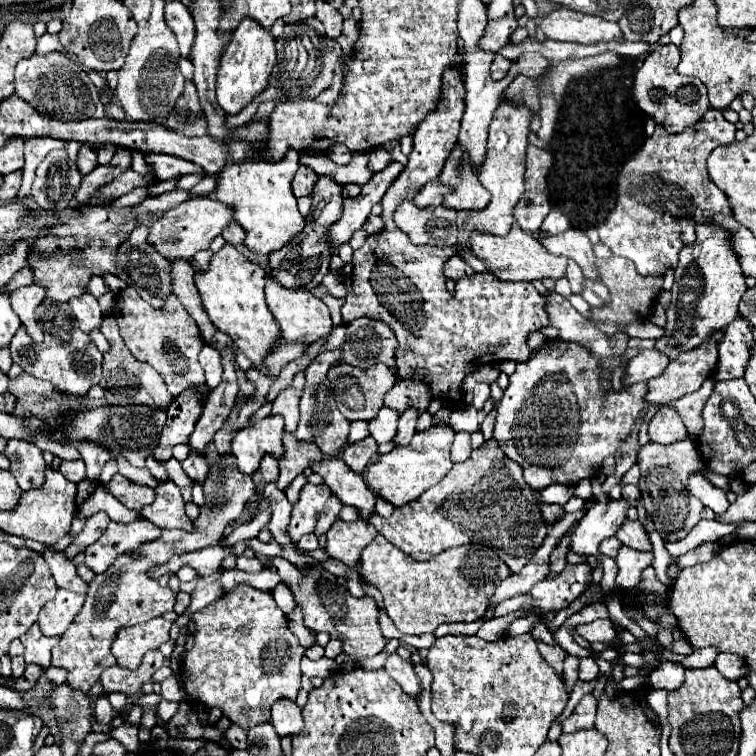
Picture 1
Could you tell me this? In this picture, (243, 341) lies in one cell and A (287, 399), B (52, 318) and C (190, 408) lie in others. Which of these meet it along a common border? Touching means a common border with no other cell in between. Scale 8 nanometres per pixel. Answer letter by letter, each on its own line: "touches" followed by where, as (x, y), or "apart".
A: apart
B: apart
C: apart

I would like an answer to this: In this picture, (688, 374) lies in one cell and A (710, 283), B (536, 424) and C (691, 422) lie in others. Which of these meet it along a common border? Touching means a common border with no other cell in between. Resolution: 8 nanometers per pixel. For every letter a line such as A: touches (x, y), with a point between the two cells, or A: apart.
A: touches (690, 350)
B: touches (645, 394)
C: touches (692, 392)

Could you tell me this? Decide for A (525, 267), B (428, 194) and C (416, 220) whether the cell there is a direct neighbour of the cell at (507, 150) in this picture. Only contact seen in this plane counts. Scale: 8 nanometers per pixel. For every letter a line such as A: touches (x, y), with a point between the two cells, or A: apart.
A: touches (489, 234)
B: apart
C: touches (456, 228)

